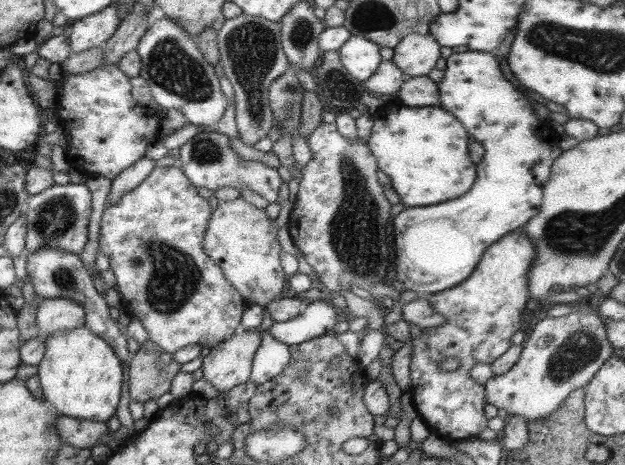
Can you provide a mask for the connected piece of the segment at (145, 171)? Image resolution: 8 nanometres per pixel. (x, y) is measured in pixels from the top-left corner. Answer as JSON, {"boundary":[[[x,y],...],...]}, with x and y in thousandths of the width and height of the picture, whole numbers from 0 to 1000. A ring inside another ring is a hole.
{"boundary":[[[229,335],[214,353],[210,353],[210,357],[200,361],[197,370],[190,370],[189,378],[176,387],[178,406],[174,417],[171,417],[168,443],[174,445],[174,441],[184,441],[187,432],[194,432],[194,426],[222,400],[227,387],[238,378],[238,370],[248,359],[248,346],[242,346]]]}

